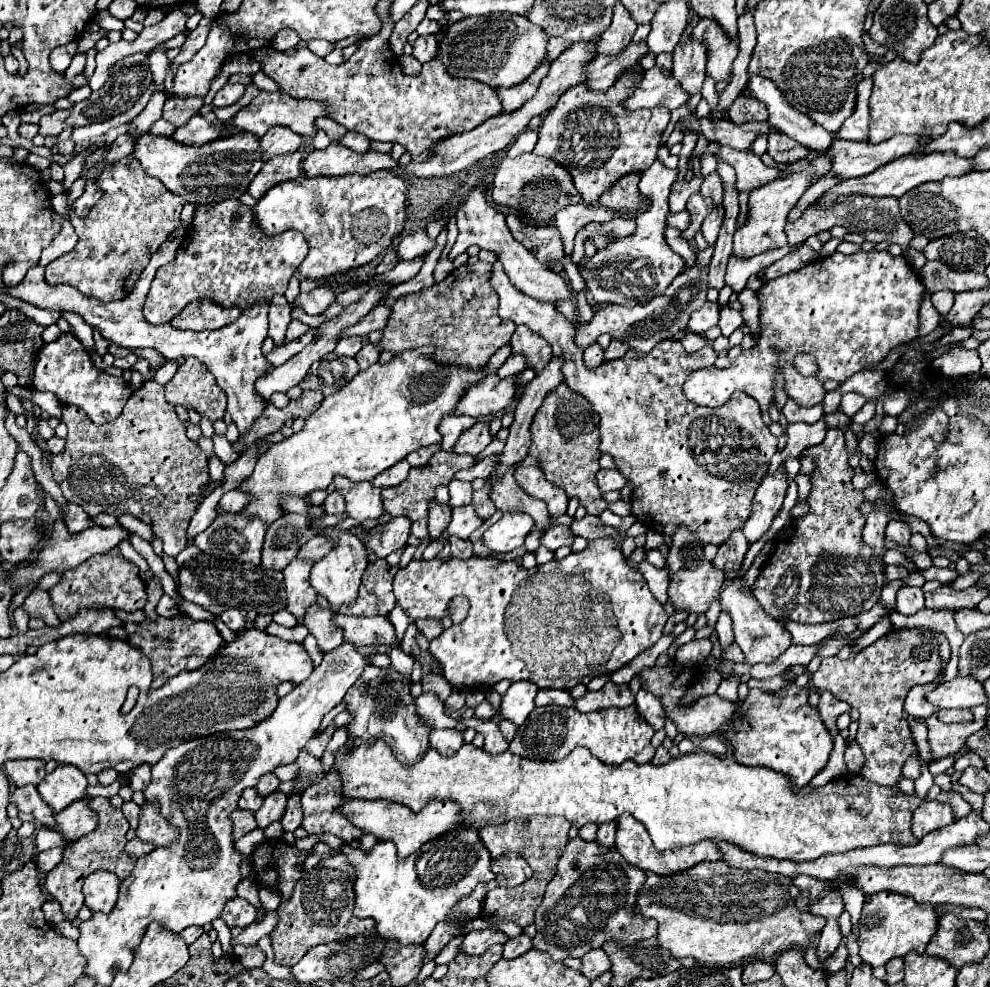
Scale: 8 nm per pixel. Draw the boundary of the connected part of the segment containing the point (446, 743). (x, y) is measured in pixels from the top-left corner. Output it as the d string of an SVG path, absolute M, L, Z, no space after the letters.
M432 729L430 731L430 745L440 753L456 753L462 745L462 733L458 729Z

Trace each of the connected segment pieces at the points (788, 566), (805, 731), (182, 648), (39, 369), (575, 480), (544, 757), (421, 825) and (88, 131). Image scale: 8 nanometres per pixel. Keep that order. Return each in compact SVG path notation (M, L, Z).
M828 427L824 441L806 447L800 457L810 457L816 463L816 469L810 473L812 491L808 501L812 511L802 519L794 519L778 535L778 551L774 551L774 557L768 559L766 567L760 571L754 583L756 599L768 615L784 621L790 619L798 623L826 623L840 617L856 617L858 613L872 609L878 603L884 583L884 563L882 559L872 557L872 549L860 539L866 519L860 515L858 507L864 495L852 487L854 469L848 465L844 431L840 427Z
M786 677L786 685L774 693L766 693L762 689L750 689L748 697L740 701L738 711L734 713L734 719L726 727L724 739L730 741L730 745L734 747L734 757L738 763L750 765L750 767L760 765L760 767L786 773L790 775L792 785L798 791L804 785L808 785L810 779L826 765L828 755L832 751L832 737L828 735L828 729L822 723L817 707L808 705L808 695L810 695L808 687L798 687L794 681L796 681L794 677Z
M178 613L170 619L158 617L156 621L146 621L142 625L140 623L124 623L122 627L128 631L126 641L130 641L130 645L140 649L152 663L154 679L152 679L150 689L162 687L170 677L182 673L182 671L200 669L202 665L212 661L220 653L220 649L226 647L226 641L222 639L222 635L218 633L214 623L194 621L182 613Z
M62 333L56 341L46 343L40 349L36 363L34 363L32 387L36 391L54 393L64 405L80 407L90 417L90 421L96 425L114 421L122 413L126 401L132 395L130 385L122 377L108 375L92 363L90 353L84 349L84 345L74 333Z
M562 383L558 389L550 391L532 421L532 443L528 449L530 457L536 457L540 463L546 481L558 485L566 491L568 499L576 497L590 515L600 515L608 503L602 499L602 493L596 485L596 473L600 469L600 433L598 433L598 413L594 413L586 397L576 395Z
M546 705L536 707L524 725L518 727L514 739L510 741L508 751L516 753L526 759L536 761L560 761L570 755L576 747L586 747L594 757L598 757L606 765L620 765L626 759L636 763L650 763L656 749L652 747L650 739L654 729L646 725L646 721L636 713L636 707L610 707L604 711L594 713L580 713L574 707L560 707L560 705Z
M346 799L338 809L352 825L356 825L362 833L374 835L378 841L392 841L398 847L398 857L408 857L420 849L422 843L452 831L462 825L458 817L458 807L452 801L430 801L424 813L414 813L404 805L394 805L394 801L366 801L366 799Z
M151 84L132 109L128 109L128 111L116 115L116 117L111 117L106 121L91 123L90 125L73 129L70 138L77 143L77 147L81 147L78 148L77 152L74 152L74 154L77 155L92 145L96 145L98 148L105 147L105 133L107 133L111 128L132 121L147 105L150 97L154 94L154 91L158 91L158 89L164 91L164 94L168 97L169 93L166 92L163 85L162 87L156 87L154 84Z

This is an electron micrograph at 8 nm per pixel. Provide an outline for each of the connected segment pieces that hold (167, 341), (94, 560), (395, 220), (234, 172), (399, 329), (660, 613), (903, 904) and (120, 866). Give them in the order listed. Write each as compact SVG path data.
M178 227L152 255L150 263L142 271L134 289L120 301L102 303L94 297L86 297L86 295L78 293L78 289L74 289L74 287L50 285L44 279L44 269L40 265L36 269L30 269L30 273L26 273L26 277L22 279L22 283L18 287L8 287L6 295L28 301L40 309L74 311L74 313L82 315L90 327L98 327L102 337L106 337L108 341L122 345L122 347L130 347L130 349L152 347L152 349L160 351L162 357L172 359L172 361L176 361L178 357L196 357L210 369L210 373L216 377L218 385L224 389L224 393L228 397L228 413L232 415L232 421L238 425L240 433L244 433L250 427L250 421L254 421L254 417L258 417L258 413L262 413L262 409L266 407L266 401L262 401L254 391L254 381L264 375L266 365L268 365L266 357L262 353L262 341L266 339L266 331L268 331L268 303L254 305L254 309L246 309L238 321L234 321L222 329L214 329L214 331L198 333L198 331L174 329L170 323L162 323L162 325L148 323L142 315L142 305L144 305L144 297L150 289L150 281L154 279L154 273L158 267L162 267L174 259L176 249L180 247L182 239L184 239L184 227Z
M114 547L108 553L94 555L86 559L82 565L62 573L62 579L58 585L50 589L50 599L54 603L54 611L60 617L60 621L66 621L74 617L74 613L82 609L100 609L100 607L118 607L124 611L138 611L146 605L146 591L144 583L138 577L138 567L124 559L120 551Z
M378 171L366 177L354 173L346 177L306 177L284 181L268 189L252 207L254 225L266 235L282 231L302 231L310 247L298 271L306 279L330 277L352 267L366 265L382 253L406 221L406 183L392 171Z
M238 131L224 135L204 145L184 145L170 137L142 135L136 141L134 153L150 177L160 179L166 189L178 193L188 203L218 203L224 199L238 199L264 165L260 137Z
M476 261L476 265L472 263L472 265L454 269L452 273L448 273L444 281L434 283L432 287L398 297L396 303L390 307L392 313L388 317L386 327L382 329L382 339L376 343L376 347L380 347L380 351L390 351L394 355L400 355L402 351L408 351L408 349L432 345L436 347L432 361L438 365L458 365L468 371L482 369L486 365L484 361L488 361L502 345L508 345L516 329L512 321L506 321L498 315L498 295L490 287L490 269L492 269L490 263Z
M614 537L592 539L584 551L570 553L568 557L560 559L558 569L562 569L562 573L570 573L570 577L582 577L582 581L590 581L590 589L594 589L594 593L602 593L602 597L610 601L610 609L614 615L614 629L618 629L618 645L614 645L614 653L610 653L610 657L606 657L606 661L602 661L598 669L590 669L586 685L594 677L602 673L612 673L622 665L630 663L640 651L648 649L662 637L662 627L668 615L662 603L658 603L650 593L642 573L626 563L626 557L622 555L620 549L620 541L616 541Z
M882 891L876 893L870 903L864 905L858 923L858 945L860 957L872 967L886 965L894 957L904 957L908 951L924 953L926 945L938 929L938 915L932 905L916 903L910 895Z
M92 797L86 801L90 803L90 807L98 813L98 827L88 833L86 837L80 837L78 841L66 845L64 849L64 859L62 859L62 865L58 865L58 869L52 869L48 875L46 875L46 883L44 887L48 889L48 893L60 901L62 905L62 911L66 913L66 917L72 921L80 907L82 907L82 899L80 899L80 885L84 881L84 877L88 877L90 873L98 871L98 869L104 869L104 871L112 871L116 873L120 879L126 879L130 873L132 873L132 867L136 863L136 859L132 859L130 855L124 853L124 845L126 845L126 831L128 831L128 821L122 813L122 809L116 809L110 805L110 799L106 797Z

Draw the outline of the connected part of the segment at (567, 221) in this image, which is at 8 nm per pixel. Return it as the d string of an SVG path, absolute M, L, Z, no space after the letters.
M574 205L574 207L568 207L564 211L558 211L556 213L556 227L562 235L562 241L564 241L564 253L570 255L572 253L572 247L574 247L574 237L576 233L590 221L610 221L618 217L618 213L614 211L608 211L604 209L602 205Z

